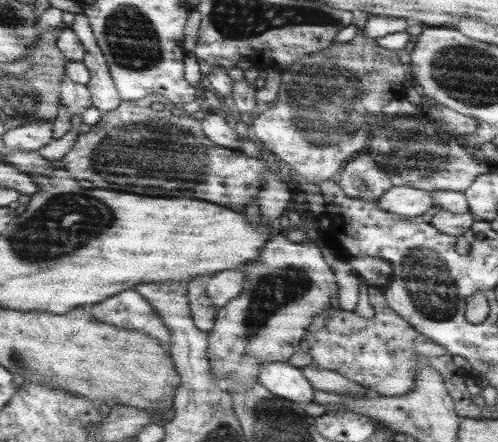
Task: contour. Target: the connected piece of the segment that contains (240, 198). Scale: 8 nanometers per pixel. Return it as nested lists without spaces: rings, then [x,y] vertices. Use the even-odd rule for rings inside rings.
[[[147,96],[135,102],[120,102],[111,112],[101,114],[92,127],[79,133],[73,146],[59,161],[66,175],[76,181],[89,180],[92,188],[95,189],[133,194],[133,160],[135,160],[135,194],[149,196],[149,186],[151,186],[151,196],[155,198],[167,198],[167,196],[199,198],[240,213],[245,210],[246,204],[256,200],[263,171],[266,167],[271,167],[262,159],[213,144],[201,132],[199,121],[189,118],[182,108],[179,109],[168,103],[163,105],[162,110],[152,110]]]

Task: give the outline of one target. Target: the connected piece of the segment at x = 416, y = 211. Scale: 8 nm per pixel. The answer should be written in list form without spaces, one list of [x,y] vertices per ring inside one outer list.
[[[392,186],[379,196],[375,206],[403,218],[428,217],[435,211],[427,191],[408,186]]]

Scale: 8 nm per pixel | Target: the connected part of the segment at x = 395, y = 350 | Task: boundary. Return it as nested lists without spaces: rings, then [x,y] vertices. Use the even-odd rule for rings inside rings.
[[[364,285],[362,296],[368,299],[374,310],[371,318],[359,317],[353,311],[339,311],[331,306],[312,318],[298,344],[300,350],[311,356],[312,363],[356,382],[369,391],[369,394],[381,399],[407,394],[414,385],[416,364],[426,362],[442,378],[447,395],[454,404],[455,415],[458,418],[479,418],[481,408],[473,404],[463,381],[468,372],[453,365],[452,354],[447,354],[442,346],[415,332],[406,320],[395,314],[387,306],[381,288]]]

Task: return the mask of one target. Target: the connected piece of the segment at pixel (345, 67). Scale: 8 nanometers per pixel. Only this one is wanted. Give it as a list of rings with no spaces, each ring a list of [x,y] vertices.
[[[358,18],[355,35],[349,42],[332,43],[313,55],[295,61],[291,67],[281,72],[281,85],[271,109],[261,108],[261,113],[247,120],[251,139],[260,148],[269,150],[280,158],[279,163],[293,168],[306,182],[334,179],[339,170],[351,158],[363,152],[367,142],[367,130],[383,122],[383,104],[397,100],[405,70],[396,52],[379,47],[374,38],[369,38],[362,30],[366,18]]]

